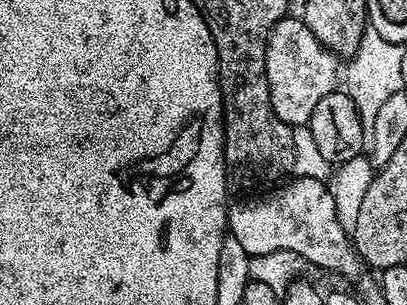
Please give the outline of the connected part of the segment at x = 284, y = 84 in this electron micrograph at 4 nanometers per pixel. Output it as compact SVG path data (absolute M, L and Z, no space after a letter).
M285 17L272 26L266 45L266 81L270 85L270 105L274 113L292 128L308 124L318 106L318 101L326 93L337 90L336 63L337 56L324 48L323 44L310 33L303 18Z

